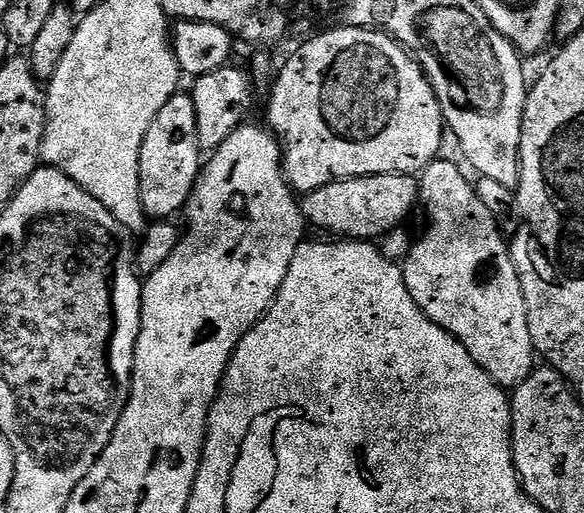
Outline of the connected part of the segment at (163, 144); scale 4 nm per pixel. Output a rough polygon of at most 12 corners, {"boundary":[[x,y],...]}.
{"boundary":[[195,104],[159,108],[139,152],[146,215],[186,209],[203,151]]}

